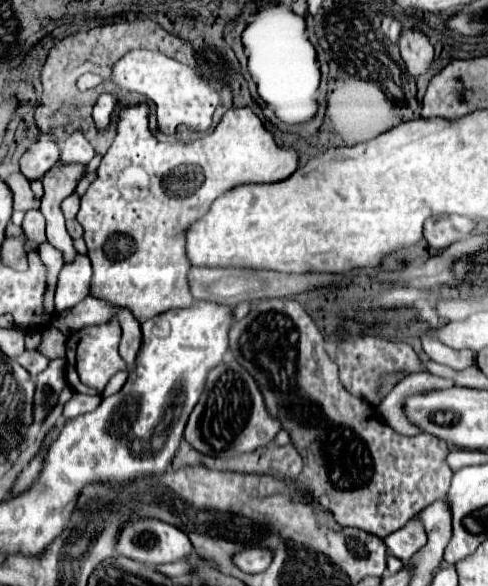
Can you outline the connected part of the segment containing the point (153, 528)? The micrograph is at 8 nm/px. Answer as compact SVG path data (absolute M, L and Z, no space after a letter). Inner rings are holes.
M134 520L120 530L116 554L128 556L132 560L138 560L138 562L144 562L150 566L160 566L160 564L170 564L170 562L188 558L192 554L192 544L190 544L188 536L172 524L158 522L158 520Z

